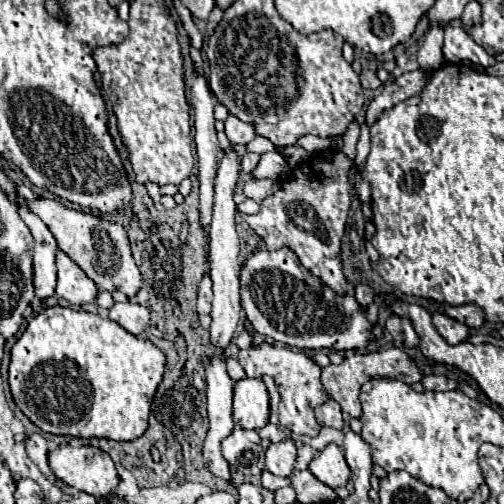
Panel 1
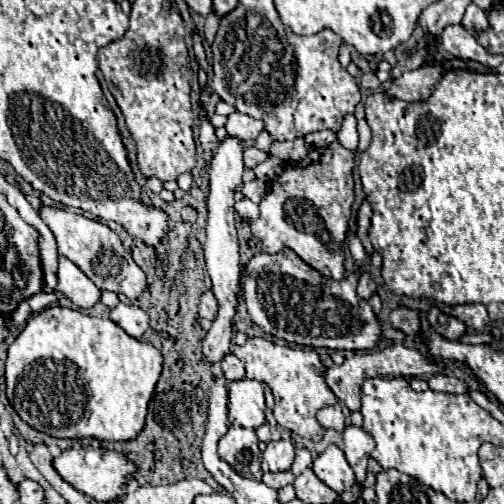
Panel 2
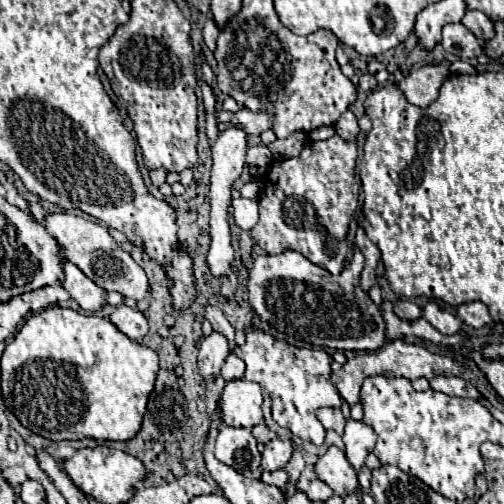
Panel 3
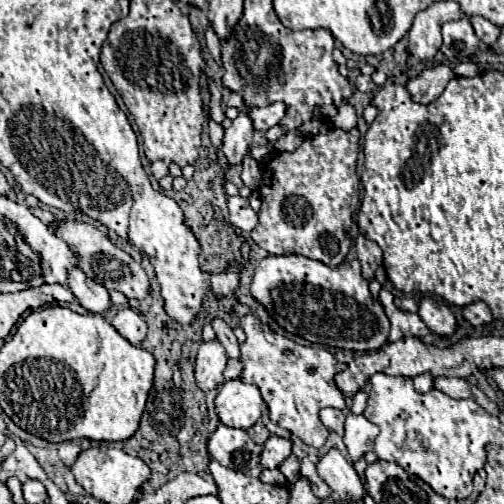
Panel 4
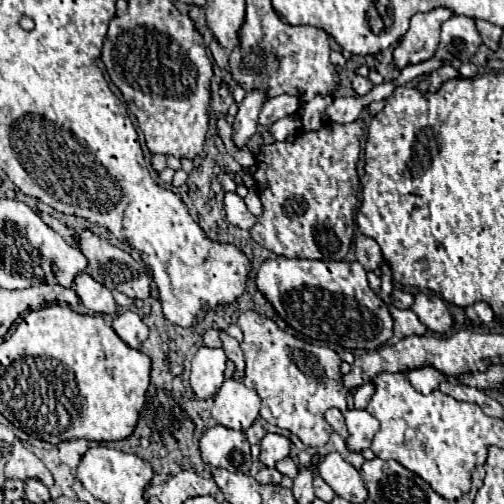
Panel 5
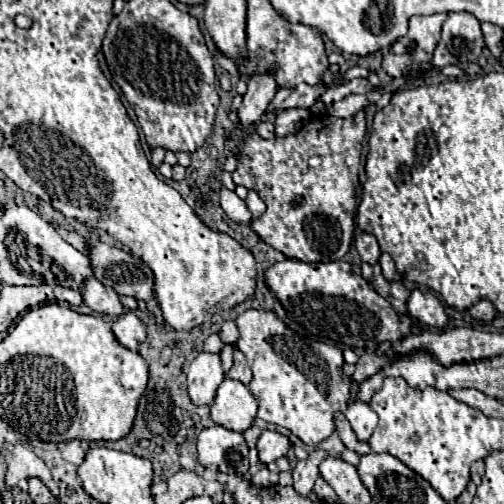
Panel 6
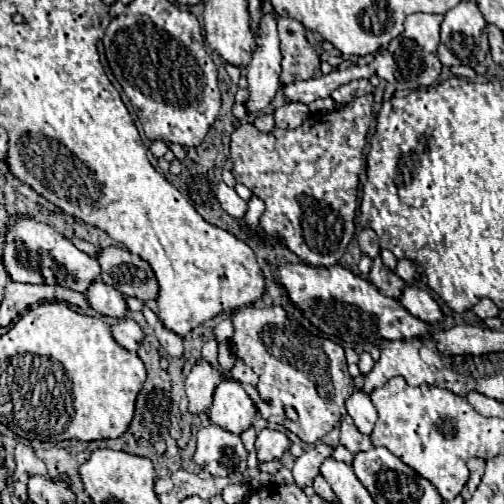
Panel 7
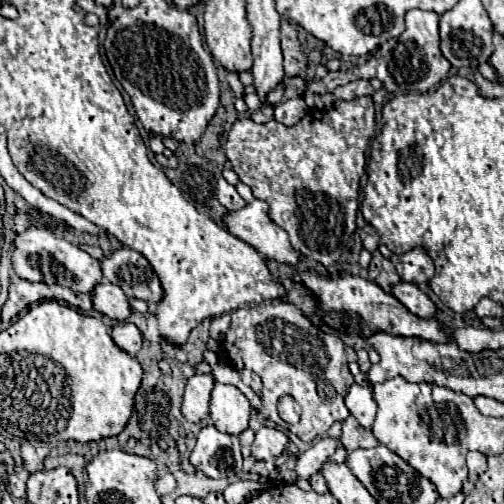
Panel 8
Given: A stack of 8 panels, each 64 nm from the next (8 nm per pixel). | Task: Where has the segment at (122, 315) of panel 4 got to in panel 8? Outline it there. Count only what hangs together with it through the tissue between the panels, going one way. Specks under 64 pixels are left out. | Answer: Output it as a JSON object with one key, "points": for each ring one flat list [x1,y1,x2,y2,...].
{"points":[[120,322,116,324,112,330,110,330,110,336,114,340,114,344,118,348,122,348,124,352,128,352,130,356,136,356,136,352,140,350,142,346,142,334,140,330,130,324,130,322]]}

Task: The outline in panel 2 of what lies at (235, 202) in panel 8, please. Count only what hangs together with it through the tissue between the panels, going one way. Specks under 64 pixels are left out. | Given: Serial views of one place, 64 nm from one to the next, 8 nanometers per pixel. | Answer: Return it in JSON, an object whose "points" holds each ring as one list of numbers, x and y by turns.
{"points":[[248,198,238,200,236,206,234,206,234,210,238,212,238,216,240,216,244,222,252,222,252,220,256,220,256,216,258,216,258,204,254,204,254,202,248,200]]}

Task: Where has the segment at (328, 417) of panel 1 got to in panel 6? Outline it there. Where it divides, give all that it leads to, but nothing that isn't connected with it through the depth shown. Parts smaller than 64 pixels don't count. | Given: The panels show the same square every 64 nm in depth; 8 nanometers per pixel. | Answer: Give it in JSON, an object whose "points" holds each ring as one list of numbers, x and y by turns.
{"points":[[338,412,338,414,334,416,334,422,336,422,336,432,340,434,340,440,344,442,346,448,354,450,356,454,368,454,368,452,370,452,370,446,368,446,366,442,364,442,364,448,362,448,360,440,356,440,356,434,352,432,352,426,348,424,348,420,346,420,344,414]]}

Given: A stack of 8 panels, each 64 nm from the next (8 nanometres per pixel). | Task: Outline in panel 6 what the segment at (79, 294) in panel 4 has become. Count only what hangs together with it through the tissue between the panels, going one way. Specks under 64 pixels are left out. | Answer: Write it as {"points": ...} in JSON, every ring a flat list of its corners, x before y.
{"points":[[94,276,86,280,86,288,82,290,82,298,98,314,120,316,124,312,120,296,112,288,108,288,102,282,98,282]]}

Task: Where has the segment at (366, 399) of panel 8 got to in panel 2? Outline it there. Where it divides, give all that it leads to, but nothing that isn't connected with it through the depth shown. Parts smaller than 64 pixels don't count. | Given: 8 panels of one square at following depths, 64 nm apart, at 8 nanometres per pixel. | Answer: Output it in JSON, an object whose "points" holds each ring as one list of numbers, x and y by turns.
{"points":[[346,426,344,430,344,454,348,464,352,466,356,474,356,482,360,484,366,478,366,464,370,458,370,452,374,450,374,440,364,428,360,426]]}

